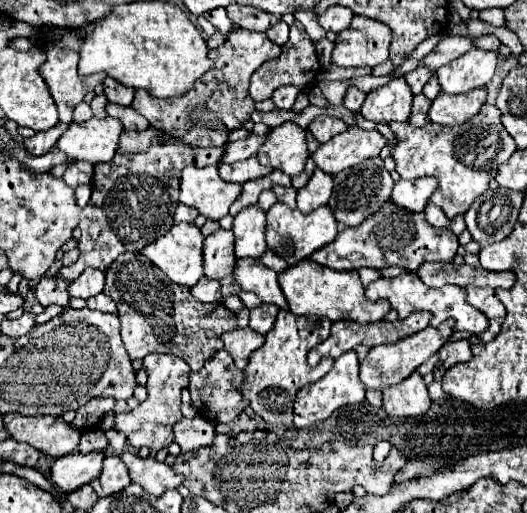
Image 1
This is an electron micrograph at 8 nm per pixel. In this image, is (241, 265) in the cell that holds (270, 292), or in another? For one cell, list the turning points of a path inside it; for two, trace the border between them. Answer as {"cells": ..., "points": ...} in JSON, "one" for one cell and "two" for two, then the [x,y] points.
{"cells":"one","points":[[269,292]]}

